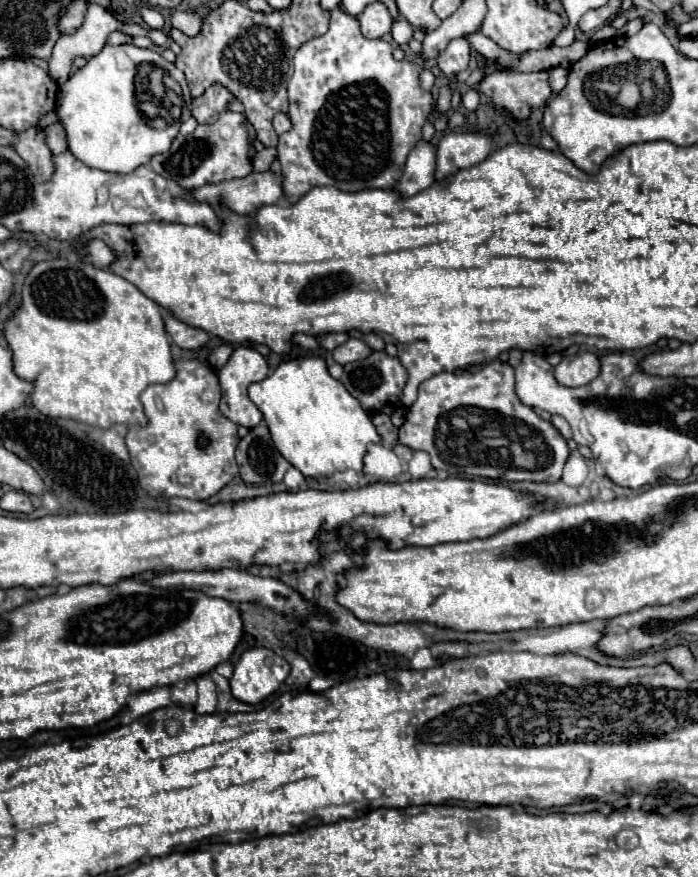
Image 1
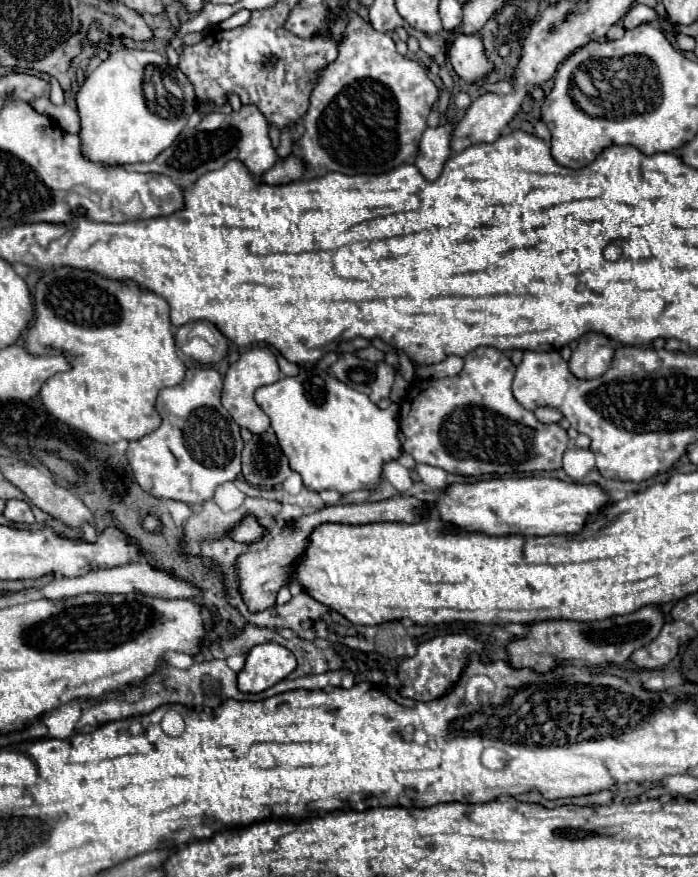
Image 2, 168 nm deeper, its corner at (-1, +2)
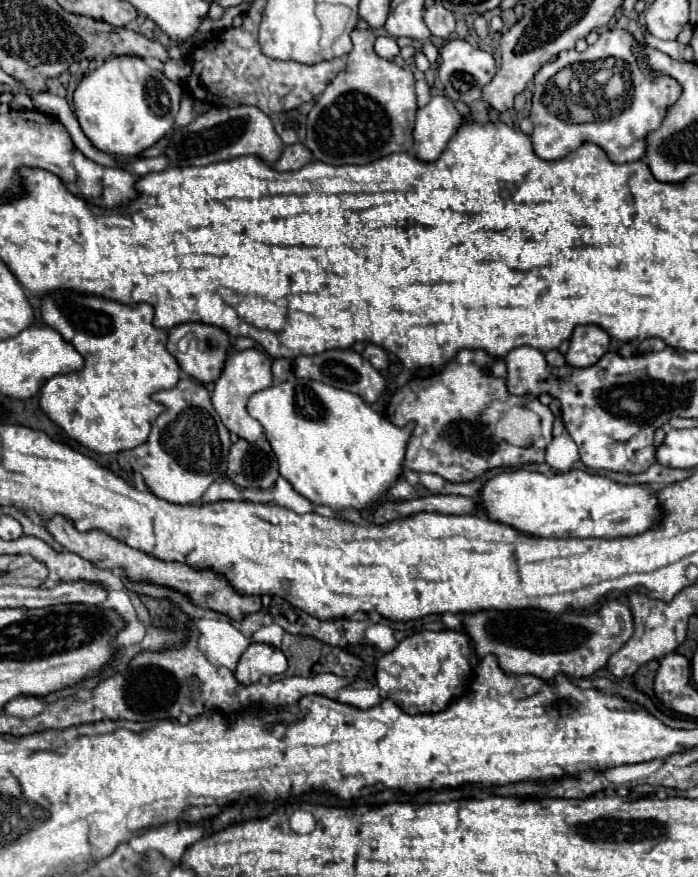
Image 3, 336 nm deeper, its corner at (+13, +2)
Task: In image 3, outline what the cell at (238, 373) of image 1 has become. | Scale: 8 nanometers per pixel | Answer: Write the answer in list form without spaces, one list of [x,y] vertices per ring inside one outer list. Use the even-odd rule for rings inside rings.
[[[257,348],[235,352],[233,356],[229,356],[229,360],[223,368],[223,374],[215,382],[215,390],[211,394],[211,400],[213,400],[213,406],[215,406],[217,414],[221,416],[223,424],[227,426],[229,432],[237,434],[239,438],[247,440],[249,444],[253,444],[263,434],[263,426],[247,414],[247,400],[251,398],[251,394],[255,394],[259,390],[265,390],[271,384],[273,384],[271,358],[269,358],[269,354],[265,354],[263,350],[257,350]]]

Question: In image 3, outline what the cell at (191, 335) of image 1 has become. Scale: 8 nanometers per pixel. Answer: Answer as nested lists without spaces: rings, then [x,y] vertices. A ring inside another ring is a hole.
[[[191,322],[191,324],[179,324],[169,330],[167,350],[176,358],[183,372],[193,376],[197,382],[207,384],[207,382],[215,382],[221,376],[225,360],[229,358],[231,344],[233,340],[223,328],[203,322]]]

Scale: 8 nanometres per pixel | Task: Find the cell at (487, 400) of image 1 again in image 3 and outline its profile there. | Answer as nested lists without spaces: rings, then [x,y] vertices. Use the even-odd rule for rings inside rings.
[[[461,350],[453,362],[449,362],[439,374],[427,378],[411,378],[399,388],[387,404],[387,418],[405,426],[413,420],[413,436],[405,454],[405,468],[415,472],[439,474],[449,482],[471,482],[487,470],[499,466],[519,466],[527,462],[545,462],[545,446],[549,444],[553,428],[553,412],[543,406],[537,396],[513,396],[507,392],[505,378],[487,376],[481,368],[491,366],[493,358],[481,350]],[[515,404],[525,404],[541,418],[539,438],[529,446],[511,446],[509,442],[495,436],[495,424],[501,414]]]

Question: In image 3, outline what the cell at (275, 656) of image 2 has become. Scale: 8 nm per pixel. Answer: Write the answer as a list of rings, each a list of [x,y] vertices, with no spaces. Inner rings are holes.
[[[253,642],[241,656],[235,676],[237,680],[241,680],[241,684],[253,684],[259,682],[261,676],[283,674],[285,670],[287,670],[287,658],[279,648]]]

